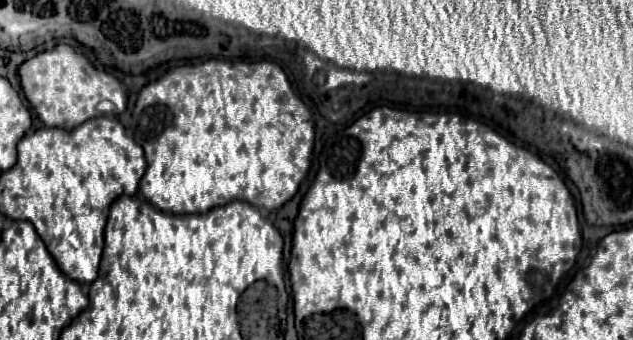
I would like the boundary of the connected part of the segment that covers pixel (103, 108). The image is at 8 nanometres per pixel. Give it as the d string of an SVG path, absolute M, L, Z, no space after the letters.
M56 44L52 50L22 62L18 76L26 100L46 126L72 130L94 116L121 114L126 108L122 84L112 74L88 62L88 58L70 44Z

